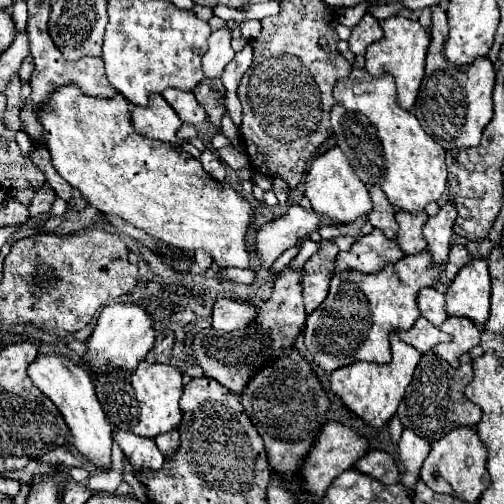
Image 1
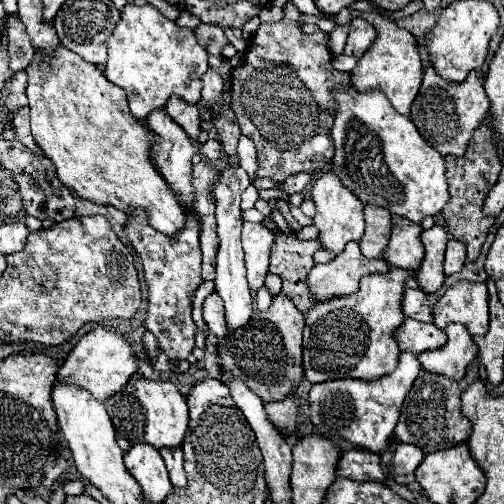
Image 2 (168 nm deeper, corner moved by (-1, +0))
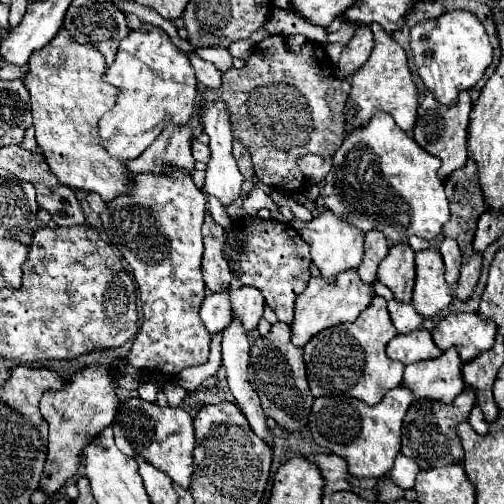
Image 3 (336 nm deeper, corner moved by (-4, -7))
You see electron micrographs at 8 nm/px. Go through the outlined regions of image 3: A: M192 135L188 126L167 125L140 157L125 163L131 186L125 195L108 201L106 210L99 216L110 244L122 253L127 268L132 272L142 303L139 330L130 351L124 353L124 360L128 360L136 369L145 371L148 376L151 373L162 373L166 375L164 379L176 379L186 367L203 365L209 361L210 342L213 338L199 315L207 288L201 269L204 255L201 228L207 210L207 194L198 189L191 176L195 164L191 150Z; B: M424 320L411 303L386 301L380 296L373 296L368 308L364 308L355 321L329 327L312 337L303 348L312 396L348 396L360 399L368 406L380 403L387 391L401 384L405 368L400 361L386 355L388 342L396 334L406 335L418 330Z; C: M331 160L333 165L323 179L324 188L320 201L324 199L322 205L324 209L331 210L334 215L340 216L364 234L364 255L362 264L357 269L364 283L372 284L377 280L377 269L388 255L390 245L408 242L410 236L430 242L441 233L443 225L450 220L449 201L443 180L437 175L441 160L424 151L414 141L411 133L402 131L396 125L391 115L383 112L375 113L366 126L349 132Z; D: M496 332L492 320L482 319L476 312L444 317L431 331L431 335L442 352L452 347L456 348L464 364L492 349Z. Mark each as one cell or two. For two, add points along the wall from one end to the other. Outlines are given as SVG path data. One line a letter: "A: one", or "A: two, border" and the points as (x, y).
A: two, border (191, 174), (179, 168), (171, 167), (162, 173), (139, 172), (131, 178)
B: two, border (387, 301), (386, 310), (397, 333)
C: two, border (364, 234), (369, 230), (379, 230), (390, 244)
D: one

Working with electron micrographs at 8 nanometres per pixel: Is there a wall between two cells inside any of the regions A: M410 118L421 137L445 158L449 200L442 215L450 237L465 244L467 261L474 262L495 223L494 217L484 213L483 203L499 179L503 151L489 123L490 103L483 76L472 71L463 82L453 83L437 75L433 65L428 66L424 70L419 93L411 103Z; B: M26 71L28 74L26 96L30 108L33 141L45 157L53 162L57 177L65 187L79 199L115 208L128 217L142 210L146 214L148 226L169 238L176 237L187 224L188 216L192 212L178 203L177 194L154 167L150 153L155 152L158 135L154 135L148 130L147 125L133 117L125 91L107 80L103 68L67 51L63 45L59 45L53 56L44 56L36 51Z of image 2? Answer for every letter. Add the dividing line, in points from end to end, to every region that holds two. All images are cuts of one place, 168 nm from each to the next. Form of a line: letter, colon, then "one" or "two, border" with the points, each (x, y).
A: two, border (488, 122), (482, 123), (473, 132), (461, 155), (448, 154), (444, 157)
B: one

